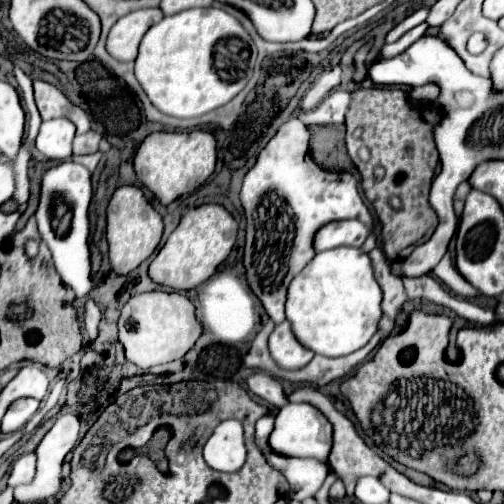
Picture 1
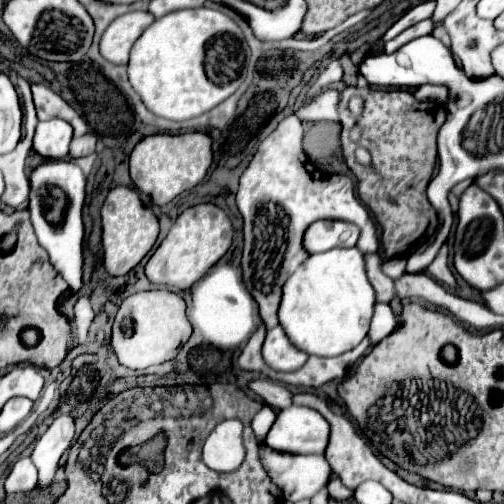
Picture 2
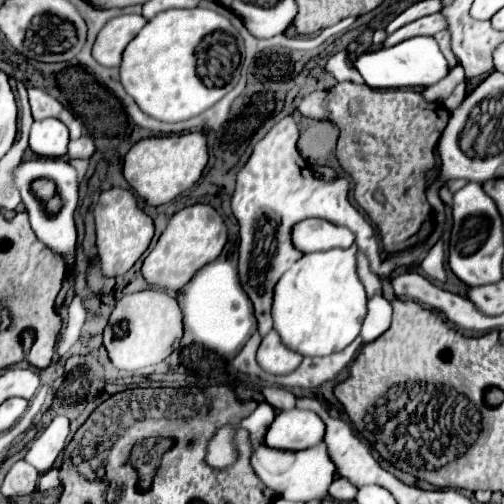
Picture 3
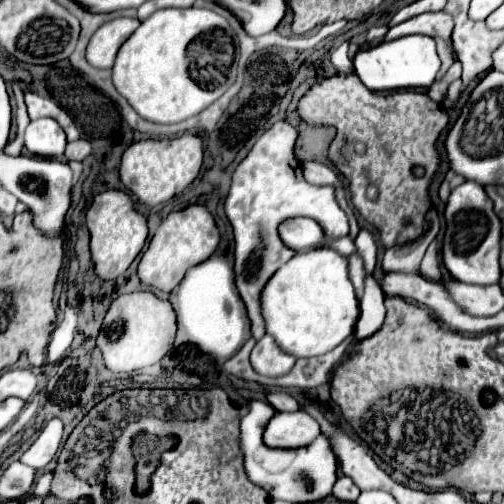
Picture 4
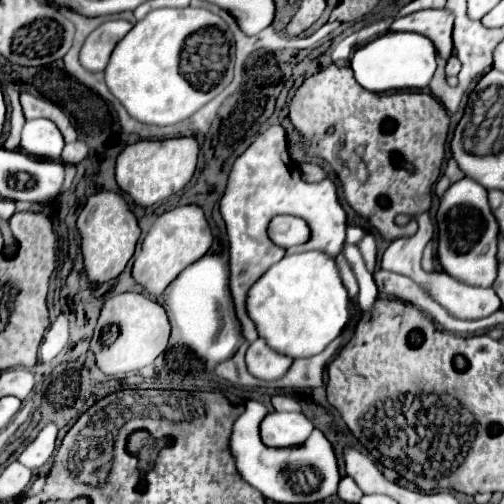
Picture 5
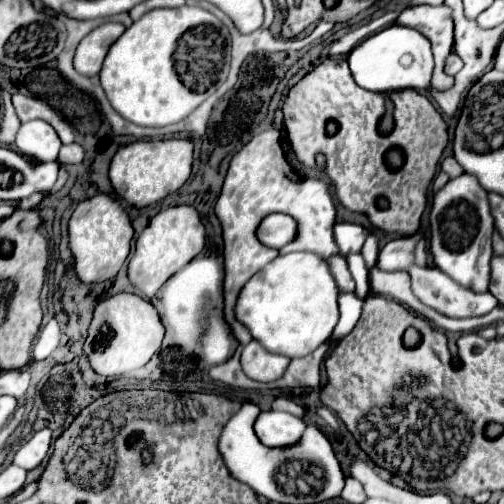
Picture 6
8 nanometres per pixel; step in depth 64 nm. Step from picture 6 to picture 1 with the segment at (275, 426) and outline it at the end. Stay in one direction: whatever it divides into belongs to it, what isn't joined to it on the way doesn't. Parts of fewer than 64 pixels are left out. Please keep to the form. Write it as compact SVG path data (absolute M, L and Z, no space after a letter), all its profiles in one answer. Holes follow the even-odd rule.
M286 404L276 414L276 426L270 434L270 448L284 456L300 456L300 458L316 458L326 462L328 452L332 448L332 424L326 416L310 406L310 404Z

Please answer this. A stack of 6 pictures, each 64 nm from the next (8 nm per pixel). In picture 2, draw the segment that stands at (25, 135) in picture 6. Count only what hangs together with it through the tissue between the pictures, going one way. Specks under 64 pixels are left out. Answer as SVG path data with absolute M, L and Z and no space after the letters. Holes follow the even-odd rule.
M60 118L38 122L34 132L34 150L44 158L66 158L72 138L72 126Z

